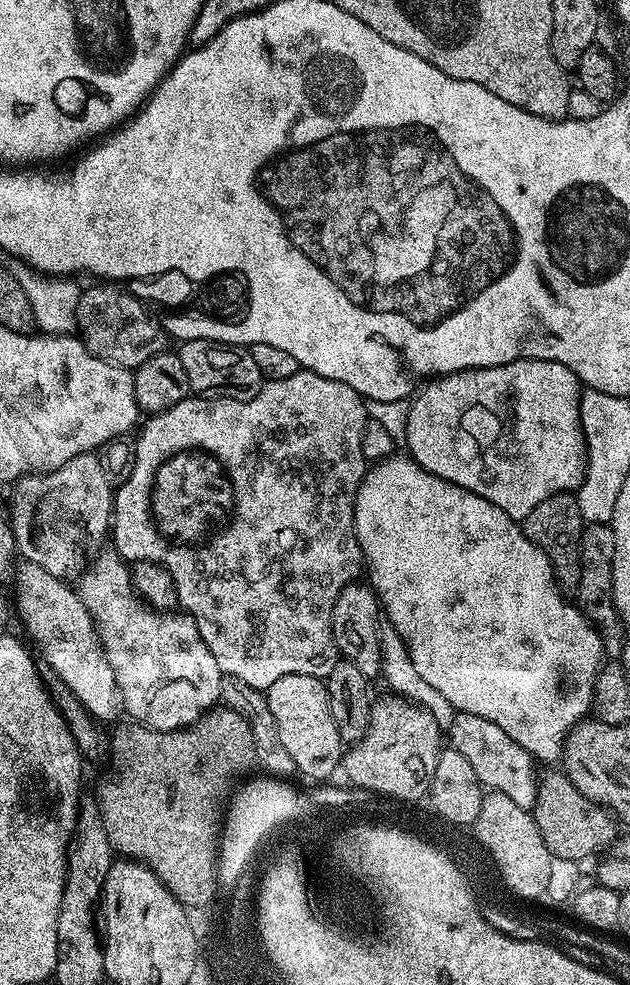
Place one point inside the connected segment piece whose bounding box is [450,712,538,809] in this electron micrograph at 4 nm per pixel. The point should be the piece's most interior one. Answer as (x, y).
(502, 767)

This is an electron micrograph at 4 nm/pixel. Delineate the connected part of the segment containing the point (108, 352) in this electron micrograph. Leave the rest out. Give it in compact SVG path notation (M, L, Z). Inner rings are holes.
M100 286L104 288L88 288L74 304L74 324L82 337L82 343L92 355L106 361L121 370L135 370L142 367L150 358L165 351L166 333L159 323L152 321L152 316L128 292L119 292L116 286Z

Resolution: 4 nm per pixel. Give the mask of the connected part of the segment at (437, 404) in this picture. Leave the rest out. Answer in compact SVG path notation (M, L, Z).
M525 358L493 368L453 372L425 383L411 401L407 451L416 465L430 475L481 496L498 506L513 522L522 522L538 502L580 487L586 467L584 432L580 429L581 391L576 375L553 360Z

